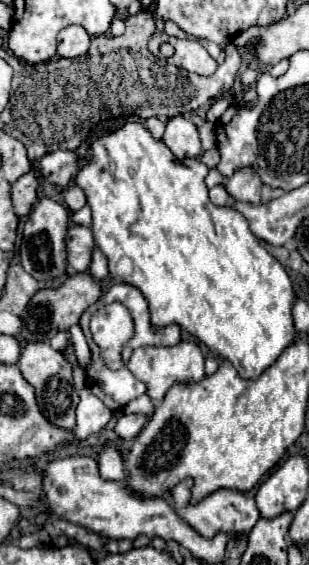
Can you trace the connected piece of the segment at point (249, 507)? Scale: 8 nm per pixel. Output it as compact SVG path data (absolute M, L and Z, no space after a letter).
M186 479L182 483L178 483L172 489L172 501L176 507L176 513L202 537L212 539L218 531L226 533L230 539L240 537L240 535L248 535L252 531L252 527L258 523L260 519L260 511L254 503L254 499L250 495L232 491L232 489L218 489L216 493L208 495L206 499L202 499L198 505L190 505L190 487L192 487L192 479Z

